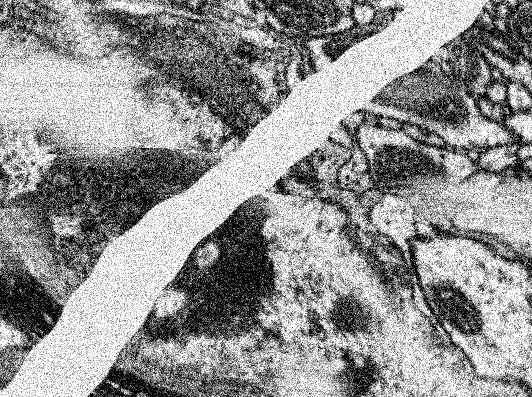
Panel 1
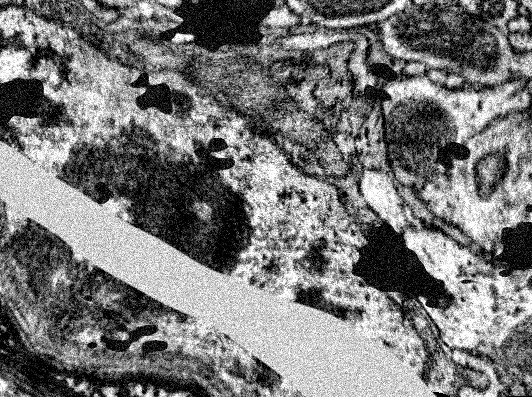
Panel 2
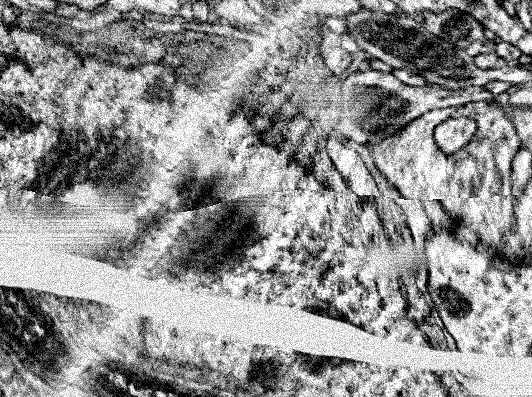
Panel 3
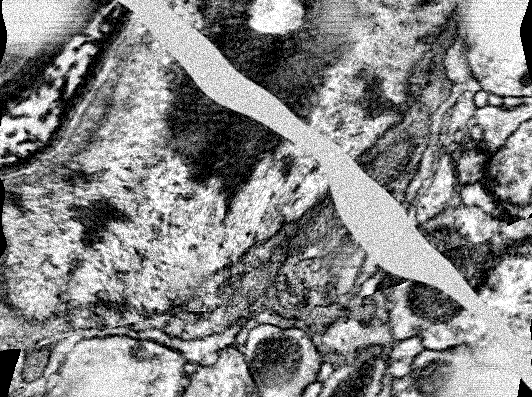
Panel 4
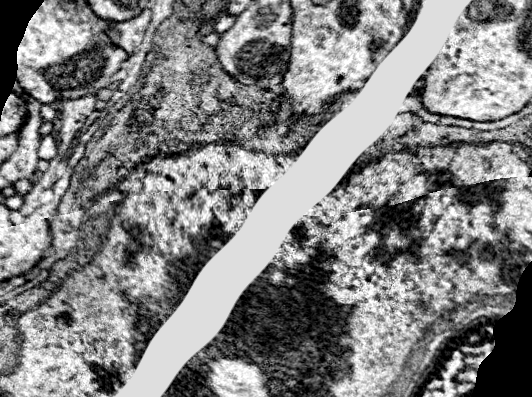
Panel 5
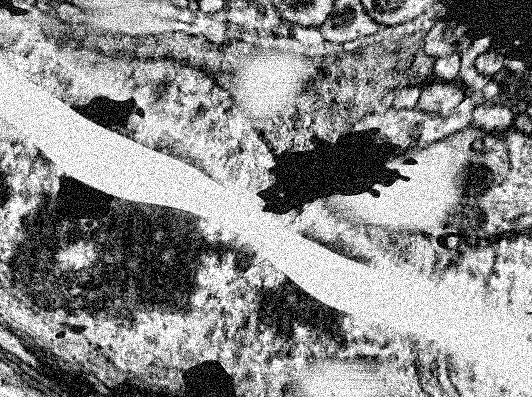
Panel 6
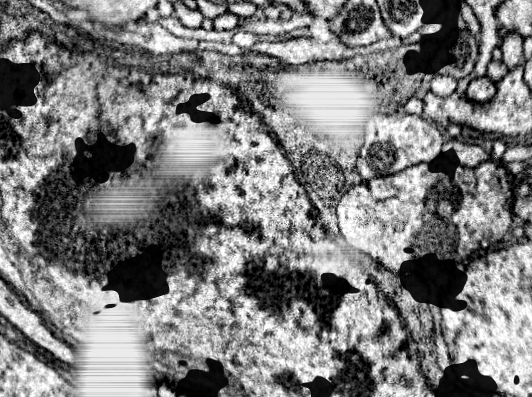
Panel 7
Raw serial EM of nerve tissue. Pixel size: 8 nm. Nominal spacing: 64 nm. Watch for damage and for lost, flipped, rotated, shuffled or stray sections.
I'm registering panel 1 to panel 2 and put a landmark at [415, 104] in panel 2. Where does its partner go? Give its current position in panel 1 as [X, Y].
[398, 154]

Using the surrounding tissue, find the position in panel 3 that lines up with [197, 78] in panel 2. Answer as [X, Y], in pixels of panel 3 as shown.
[175, 70]

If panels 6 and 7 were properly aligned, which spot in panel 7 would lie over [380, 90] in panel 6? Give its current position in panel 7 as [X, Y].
[392, 94]

